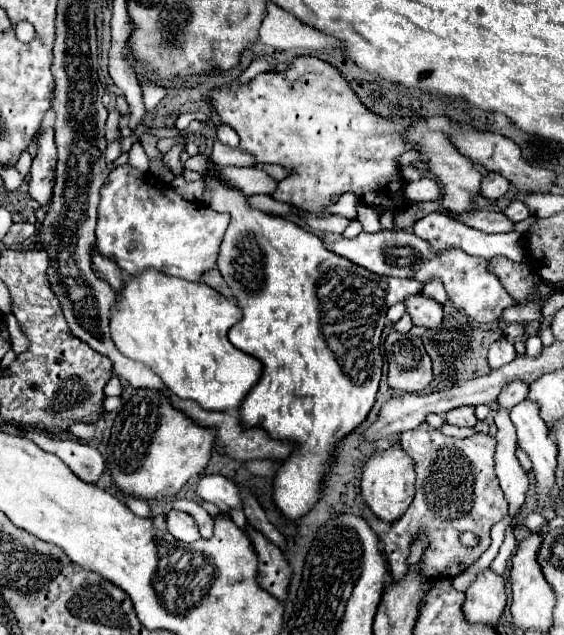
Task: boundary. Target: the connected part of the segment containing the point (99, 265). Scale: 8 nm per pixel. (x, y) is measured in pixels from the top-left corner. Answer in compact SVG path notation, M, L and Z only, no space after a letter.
M93 248L93 272L97 274L97 278L105 280L113 290L121 290L121 284L123 284L121 270L113 260L97 254L97 248Z

